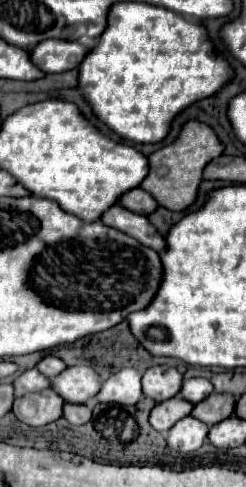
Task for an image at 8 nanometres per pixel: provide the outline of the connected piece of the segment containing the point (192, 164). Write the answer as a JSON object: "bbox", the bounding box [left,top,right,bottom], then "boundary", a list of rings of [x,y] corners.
{"bbox":[141,121,225,211],"boundary":[[[189,121],[183,127],[181,137],[177,141],[173,141],[171,145],[149,155],[151,173],[141,183],[141,189],[149,191],[157,199],[157,203],[169,211],[187,211],[197,199],[197,191],[199,191],[201,179],[203,179],[205,165],[211,159],[221,157],[223,151],[225,151],[223,143],[219,141],[217,133],[209,125],[199,123],[199,121]]]}

